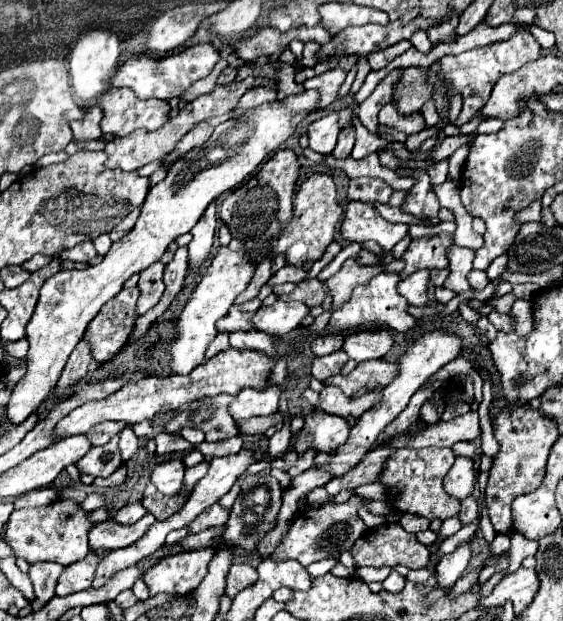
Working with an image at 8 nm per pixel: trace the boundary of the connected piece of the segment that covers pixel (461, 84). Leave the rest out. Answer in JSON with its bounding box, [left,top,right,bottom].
[438,31,540,127]

